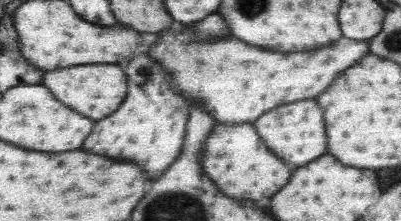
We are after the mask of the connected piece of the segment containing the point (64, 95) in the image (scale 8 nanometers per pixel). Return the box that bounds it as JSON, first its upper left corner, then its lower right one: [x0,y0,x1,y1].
[44,63,128,120]

